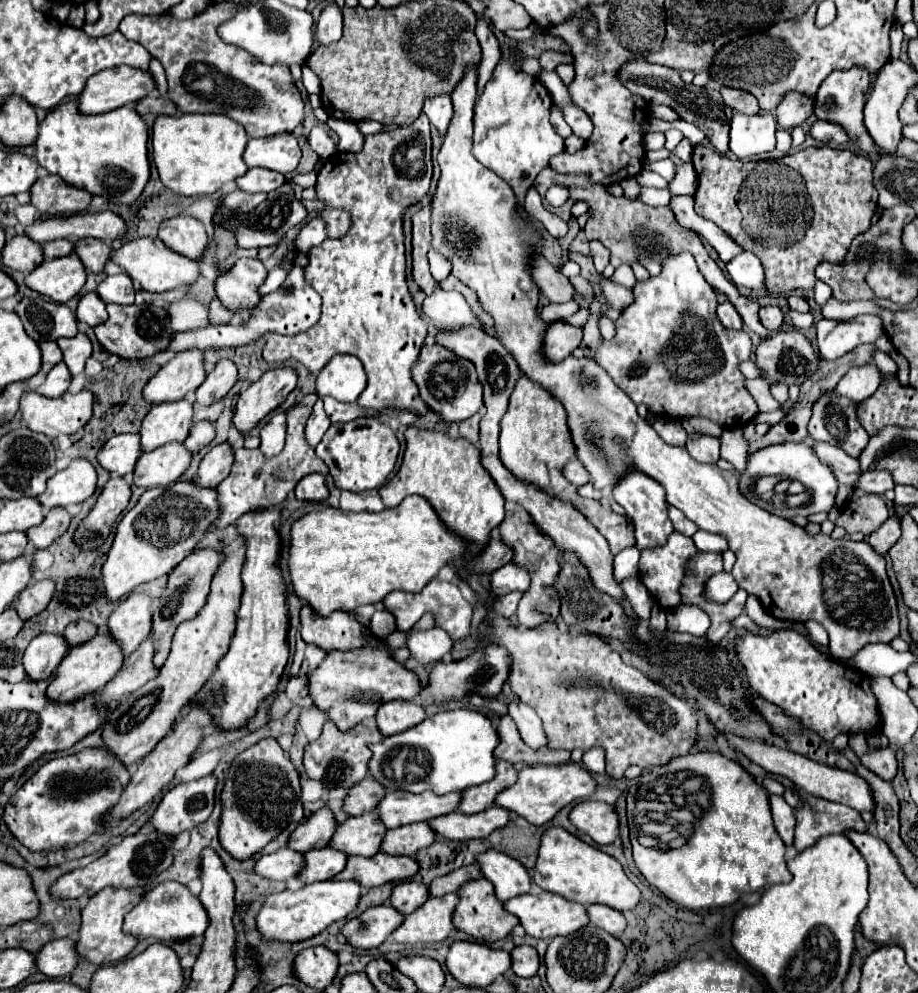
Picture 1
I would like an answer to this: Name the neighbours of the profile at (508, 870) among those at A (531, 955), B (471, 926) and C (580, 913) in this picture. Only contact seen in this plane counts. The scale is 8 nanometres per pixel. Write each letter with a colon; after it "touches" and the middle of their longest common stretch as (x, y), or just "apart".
A: apart
B: touches (494, 888)
C: touches (516, 896)

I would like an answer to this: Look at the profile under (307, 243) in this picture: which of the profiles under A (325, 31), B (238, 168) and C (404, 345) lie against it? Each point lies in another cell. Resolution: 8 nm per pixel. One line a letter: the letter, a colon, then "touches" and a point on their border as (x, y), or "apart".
A: apart
B: apart
C: touches (316, 244)

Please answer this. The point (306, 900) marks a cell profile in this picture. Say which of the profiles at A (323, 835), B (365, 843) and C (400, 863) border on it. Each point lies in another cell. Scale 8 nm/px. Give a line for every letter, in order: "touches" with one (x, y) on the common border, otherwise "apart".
A: apart
B: apart
C: touches (353, 880)

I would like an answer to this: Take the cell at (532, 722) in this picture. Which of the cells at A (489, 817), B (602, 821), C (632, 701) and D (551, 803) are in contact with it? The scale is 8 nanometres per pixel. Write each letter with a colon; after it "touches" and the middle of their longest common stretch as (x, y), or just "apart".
A: apart
B: apart
C: touches (537, 716)
D: apart

